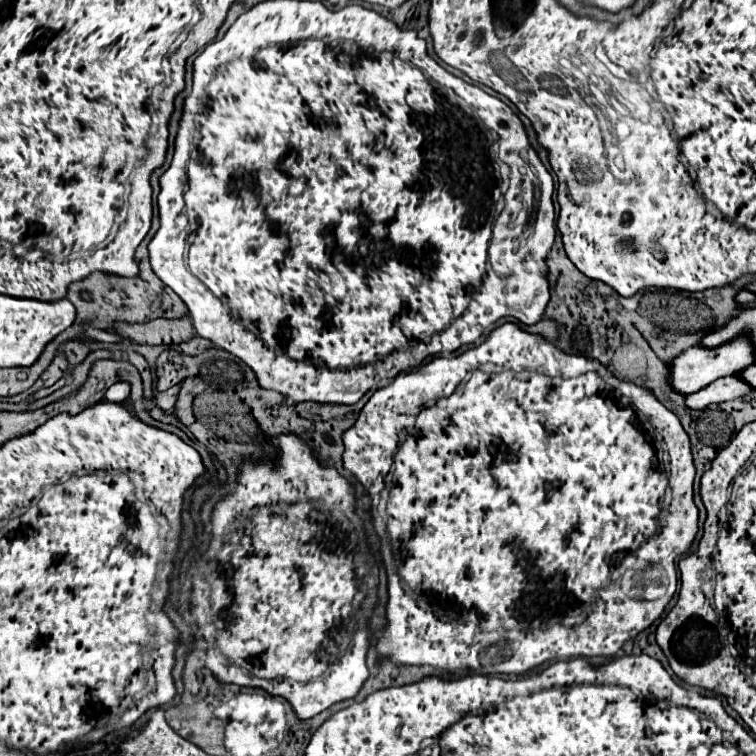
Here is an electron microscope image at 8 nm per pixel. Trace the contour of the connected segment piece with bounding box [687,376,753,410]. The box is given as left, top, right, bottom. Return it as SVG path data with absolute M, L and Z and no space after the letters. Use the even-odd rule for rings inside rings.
M725 376L709 384L709 388L701 388L701 392L687 396L687 406L693 410L703 410L709 404L721 404L725 400L747 396L751 390L753 388L749 388L749 384L745 384L745 380L741 380L739 376Z

